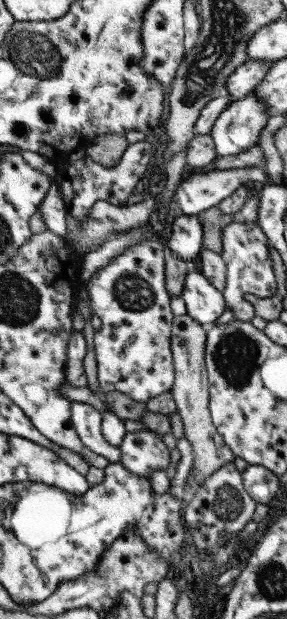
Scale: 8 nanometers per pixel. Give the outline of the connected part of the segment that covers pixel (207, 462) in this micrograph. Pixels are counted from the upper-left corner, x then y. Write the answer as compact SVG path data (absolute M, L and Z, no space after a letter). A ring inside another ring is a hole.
M175 316L172 323L171 351L175 379L170 390L177 405L176 417L184 424L184 438L188 439L194 455L193 466L184 486L184 500L190 502L200 486L208 480L208 475L233 463L237 458L232 450L224 444L224 439L217 434L211 420L209 410L209 376L205 365L205 346L207 343L207 327L201 325L191 316Z

